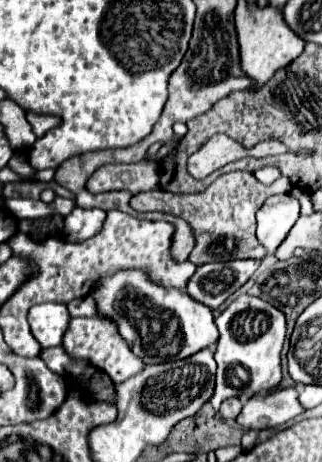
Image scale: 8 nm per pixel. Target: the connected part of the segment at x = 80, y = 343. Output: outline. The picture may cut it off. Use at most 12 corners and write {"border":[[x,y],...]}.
{"border":[[72,319],[66,351],[124,381],[144,367],[114,323]]}

